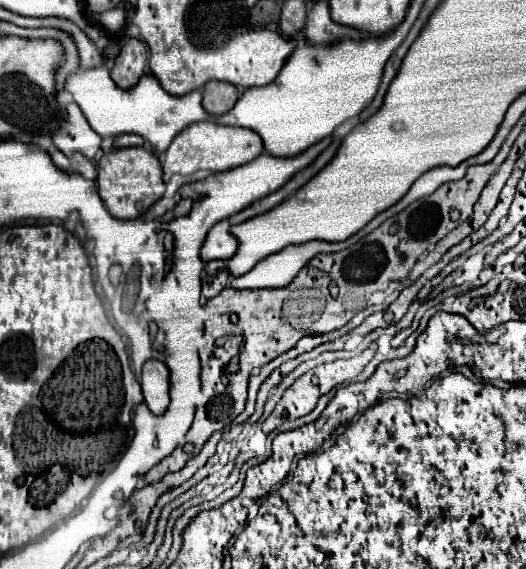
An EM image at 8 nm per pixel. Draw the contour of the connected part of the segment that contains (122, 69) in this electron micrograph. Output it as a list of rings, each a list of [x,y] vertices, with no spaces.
[[[130,38],[116,56],[110,76],[120,88],[130,88],[144,74],[146,62],[148,62],[148,46],[144,44],[144,40]]]

